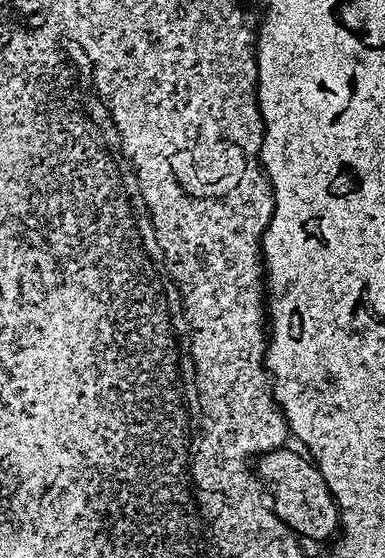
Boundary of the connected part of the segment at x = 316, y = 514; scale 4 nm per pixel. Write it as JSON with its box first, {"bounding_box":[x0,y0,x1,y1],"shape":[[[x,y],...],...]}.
{"bounding_box":[255,447,338,542],"shape":[[[289,447],[272,449],[270,453],[262,453],[256,458],[255,473],[262,482],[265,480],[271,488],[277,489],[277,498],[271,501],[273,513],[288,529],[292,529],[298,538],[310,537],[313,541],[328,542],[338,532],[337,504],[323,475],[308,456],[300,457],[299,454],[292,453]]]}

